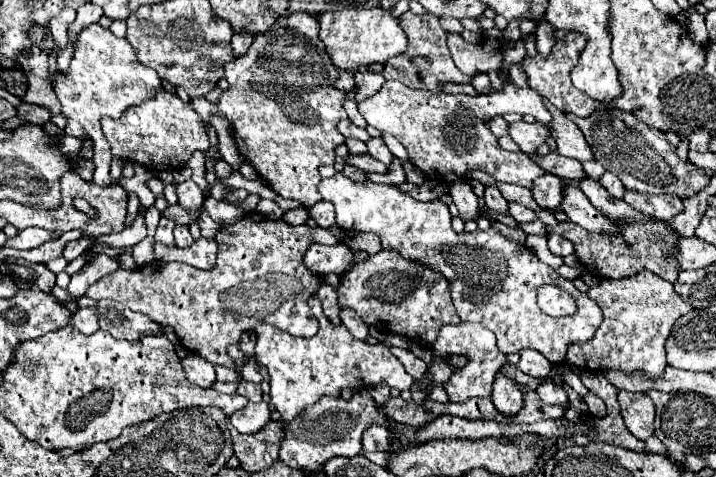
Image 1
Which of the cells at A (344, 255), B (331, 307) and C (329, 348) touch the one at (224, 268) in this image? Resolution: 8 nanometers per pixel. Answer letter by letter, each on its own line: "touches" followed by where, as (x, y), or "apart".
A: touches (306, 266)
B: touches (319, 286)
C: touches (290, 333)

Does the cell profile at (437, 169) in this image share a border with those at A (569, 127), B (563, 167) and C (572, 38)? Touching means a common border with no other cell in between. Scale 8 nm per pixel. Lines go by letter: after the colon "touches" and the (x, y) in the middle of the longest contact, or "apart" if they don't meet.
A: touches (551, 115)
B: touches (536, 163)
C: touches (540, 93)

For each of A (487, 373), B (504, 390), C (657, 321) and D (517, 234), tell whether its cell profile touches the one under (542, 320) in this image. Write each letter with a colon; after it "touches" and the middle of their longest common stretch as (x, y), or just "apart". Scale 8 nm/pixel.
A: touches (490, 331)
B: apart
C: touches (594, 332)
D: touches (508, 236)

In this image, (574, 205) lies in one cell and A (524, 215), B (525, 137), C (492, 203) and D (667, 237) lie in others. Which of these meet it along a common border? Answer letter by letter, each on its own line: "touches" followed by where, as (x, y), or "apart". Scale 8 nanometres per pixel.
A: apart
B: apart
C: apart
D: touches (594, 231)

